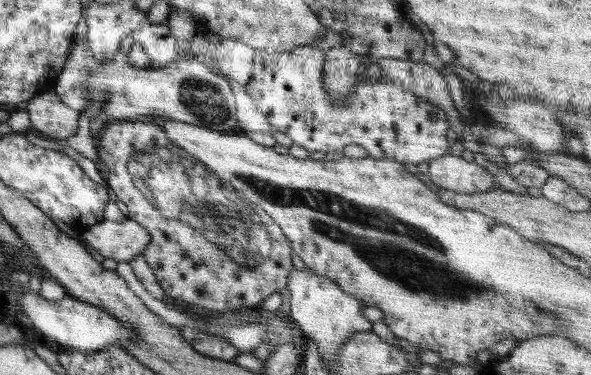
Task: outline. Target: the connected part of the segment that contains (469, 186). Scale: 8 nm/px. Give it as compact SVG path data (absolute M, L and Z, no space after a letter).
M446 154L429 162L428 176L443 190L456 193L483 193L499 189L493 175L475 162L469 163L462 157Z

